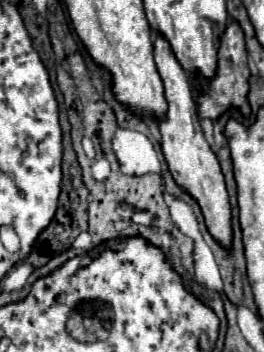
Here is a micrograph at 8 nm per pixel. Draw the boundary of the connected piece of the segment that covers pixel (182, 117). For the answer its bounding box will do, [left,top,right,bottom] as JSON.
[154,34,232,246]

